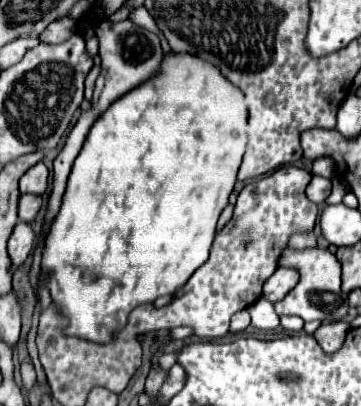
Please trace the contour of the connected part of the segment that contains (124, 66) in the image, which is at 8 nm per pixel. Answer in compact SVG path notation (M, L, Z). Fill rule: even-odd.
M107 20L103 22L97 22L95 24L95 34L99 36L99 56L101 56L101 74L97 78L97 84L95 84L95 92L93 92L93 108L89 112L83 112L81 118L77 120L77 124L73 126L71 134L67 136L67 142L63 146L63 150L59 152L59 156L55 158L53 162L53 192L51 192L51 198L49 198L49 208L47 208L47 226L49 222L55 218L59 206L61 206L61 196L65 192L65 184L67 184L67 176L71 172L71 166L73 166L73 160L77 158L85 138L87 138L87 132L89 128L93 126L93 122L115 102L119 100L121 96L125 96L129 90L137 88L139 84L159 76L161 72L161 64L163 64L163 58L165 58L165 52L159 44L159 38L153 34L153 32L147 32L143 28L139 28L137 24L133 24L131 20L123 20L123 22L117 22L117 24L111 24Z

